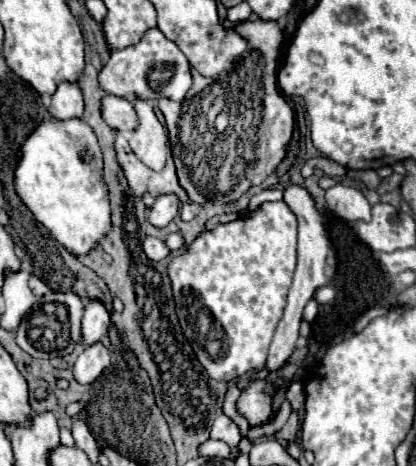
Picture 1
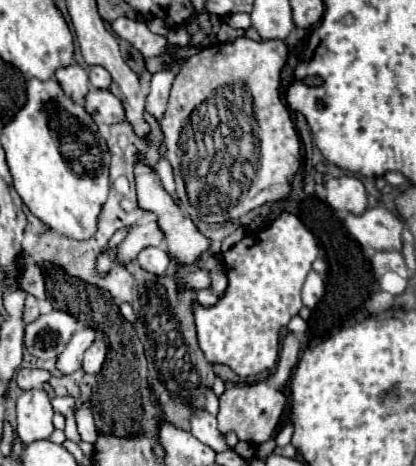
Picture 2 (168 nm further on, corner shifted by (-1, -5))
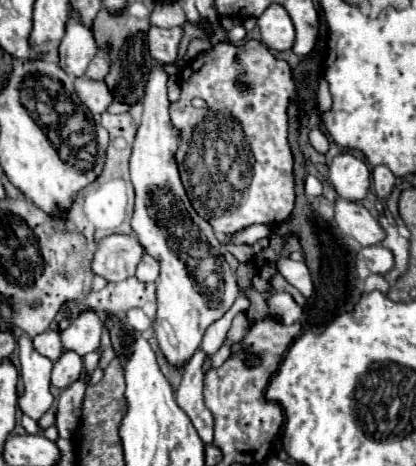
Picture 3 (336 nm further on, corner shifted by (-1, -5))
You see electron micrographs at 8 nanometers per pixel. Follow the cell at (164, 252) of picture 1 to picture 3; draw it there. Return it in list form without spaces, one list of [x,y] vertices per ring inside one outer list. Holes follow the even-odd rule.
[[[146,253],[146,255],[140,259],[138,267],[136,267],[136,277],[138,277],[140,281],[156,281],[156,279],[158,279],[158,273],[160,273],[158,261]]]

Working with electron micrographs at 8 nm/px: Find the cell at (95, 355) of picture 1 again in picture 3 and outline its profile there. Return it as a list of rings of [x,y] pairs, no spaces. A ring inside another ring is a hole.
[[[82,311],[78,319],[74,319],[62,331],[62,345],[66,349],[76,351],[78,355],[86,355],[100,349],[102,321],[94,311]]]

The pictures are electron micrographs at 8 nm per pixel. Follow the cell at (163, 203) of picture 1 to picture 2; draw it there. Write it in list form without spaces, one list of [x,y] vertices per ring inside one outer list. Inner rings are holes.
[[[150,221],[146,225],[138,225],[138,227],[132,227],[124,241],[118,245],[118,251],[116,251],[116,263],[118,265],[126,265],[130,263],[132,259],[138,257],[138,253],[146,247],[160,247],[164,241],[156,221]]]

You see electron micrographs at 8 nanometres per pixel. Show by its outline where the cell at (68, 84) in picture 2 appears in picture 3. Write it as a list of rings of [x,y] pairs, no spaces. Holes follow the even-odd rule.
[[[70,11],[70,19],[66,25],[66,35],[58,47],[58,65],[72,77],[82,77],[86,73],[88,63],[98,53],[94,33],[88,27],[82,27],[76,21],[76,13]]]

